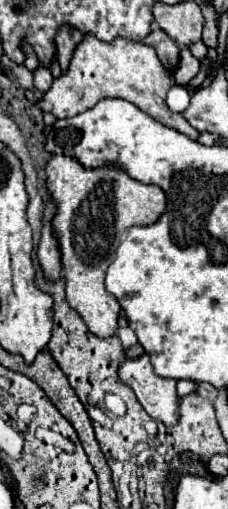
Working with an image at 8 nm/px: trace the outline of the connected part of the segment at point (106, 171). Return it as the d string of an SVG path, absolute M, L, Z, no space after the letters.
M55 154L47 162L47 186L51 198L57 202L57 216L53 228L61 246L61 262L67 282L67 302L85 320L87 328L99 336L109 338L117 334L119 302L105 290L105 272L115 258L121 238L131 226L151 226L165 212L167 196L159 186L133 180L117 166L83 168L71 156Z

